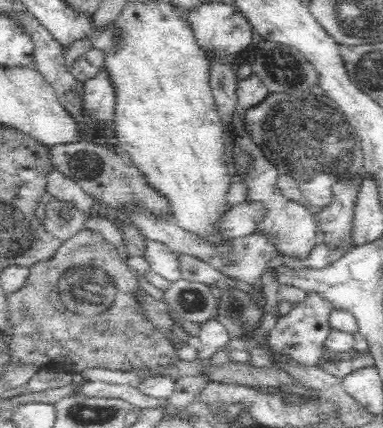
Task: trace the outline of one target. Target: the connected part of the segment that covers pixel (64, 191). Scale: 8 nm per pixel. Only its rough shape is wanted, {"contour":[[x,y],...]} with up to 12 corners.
{"contour":[[55,167],[45,190],[91,216],[96,204],[74,179]]}

